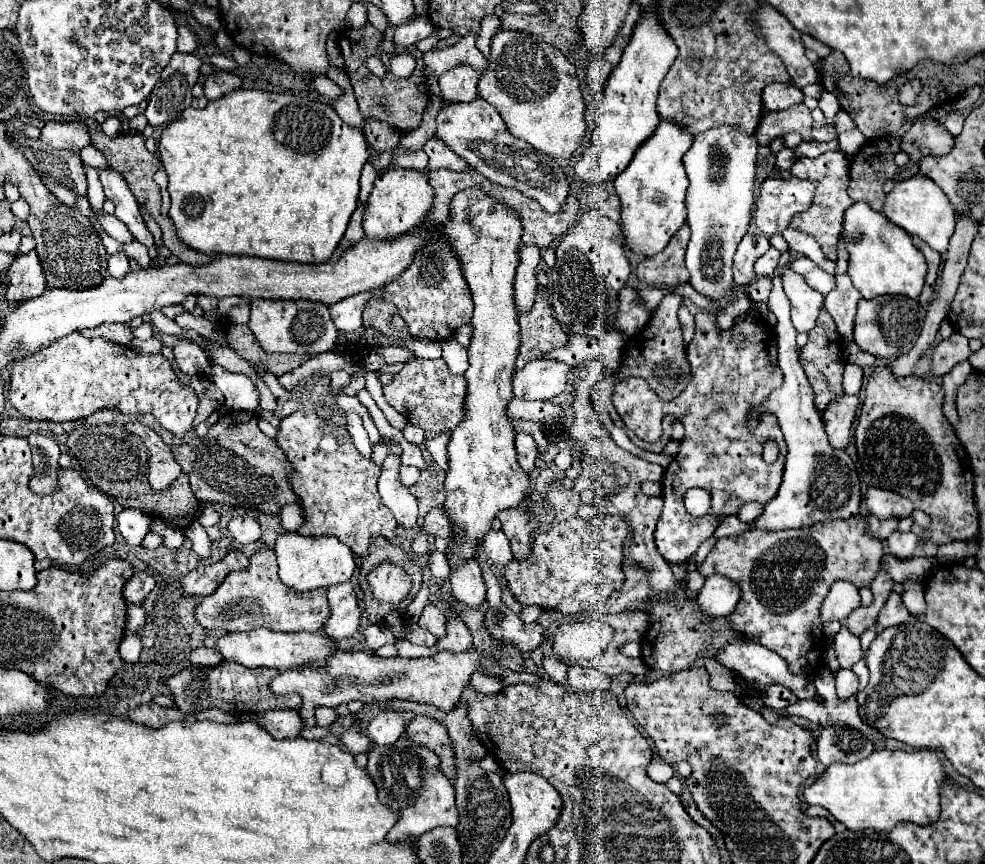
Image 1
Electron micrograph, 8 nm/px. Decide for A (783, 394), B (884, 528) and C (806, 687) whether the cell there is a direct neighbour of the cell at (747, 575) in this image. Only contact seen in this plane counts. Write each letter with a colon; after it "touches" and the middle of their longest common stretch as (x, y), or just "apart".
A: touches (822, 522)
B: touches (871, 533)
C: touches (780, 657)

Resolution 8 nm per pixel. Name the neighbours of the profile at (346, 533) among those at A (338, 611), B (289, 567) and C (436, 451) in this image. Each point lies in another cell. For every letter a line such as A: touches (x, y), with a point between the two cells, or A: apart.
A: apart
B: touches (334, 537)
C: apart

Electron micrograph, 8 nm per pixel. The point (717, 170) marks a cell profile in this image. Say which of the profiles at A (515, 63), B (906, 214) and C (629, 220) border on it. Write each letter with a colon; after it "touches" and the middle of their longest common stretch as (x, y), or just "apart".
A: apart
B: apart
C: touches (687, 178)

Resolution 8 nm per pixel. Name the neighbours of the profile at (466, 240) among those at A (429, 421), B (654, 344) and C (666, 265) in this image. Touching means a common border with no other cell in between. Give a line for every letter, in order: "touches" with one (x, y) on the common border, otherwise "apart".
A: touches (463, 403)
B: apart
C: apart

